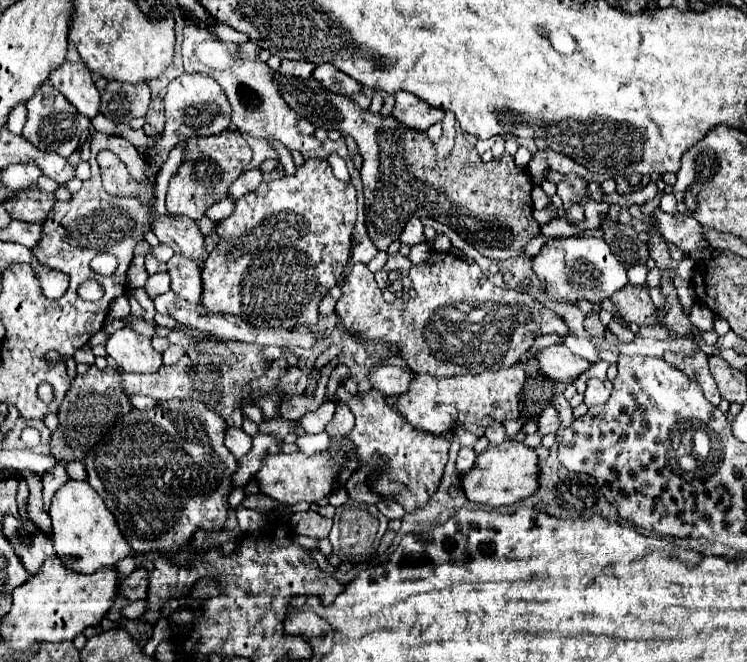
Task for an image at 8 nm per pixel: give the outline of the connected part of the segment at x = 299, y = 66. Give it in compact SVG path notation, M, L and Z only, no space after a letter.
M284 59L282 65L280 65L280 73L284 75L296 75L296 77L302 77L302 79L312 79L312 71L314 71L314 65L310 65L308 61L288 61Z

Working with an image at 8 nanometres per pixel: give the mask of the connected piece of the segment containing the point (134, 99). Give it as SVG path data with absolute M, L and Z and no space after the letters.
M110 81L102 93L100 113L114 123L128 123L134 117L144 117L150 105L148 83L118 83Z

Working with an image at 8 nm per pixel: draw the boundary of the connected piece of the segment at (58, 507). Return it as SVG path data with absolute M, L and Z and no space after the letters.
M66 481L64 487L60 487L52 497L50 517L54 525L54 549L60 557L64 557L64 563L72 565L76 571L94 573L102 567L116 565L128 555L134 555L124 541L114 515L86 481Z

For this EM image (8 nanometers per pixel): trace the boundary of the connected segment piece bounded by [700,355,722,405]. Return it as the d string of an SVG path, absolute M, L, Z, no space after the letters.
M700 355L700 385L702 385L702 389L704 389L704 397L706 397L712 405L718 405L722 397L720 397L718 385L716 385L716 381L714 381L712 373L708 371L708 367L702 367L702 365L706 365L704 361L706 361L706 355Z

